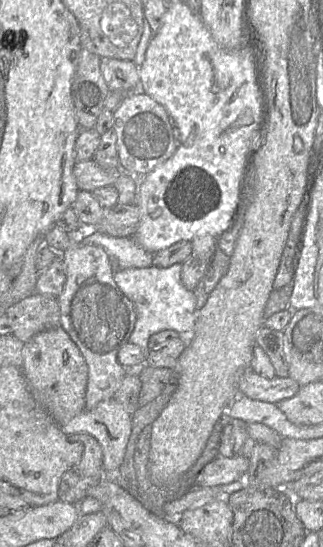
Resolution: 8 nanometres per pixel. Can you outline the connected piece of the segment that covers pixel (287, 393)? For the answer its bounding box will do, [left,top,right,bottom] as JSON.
[237,367,301,403]

